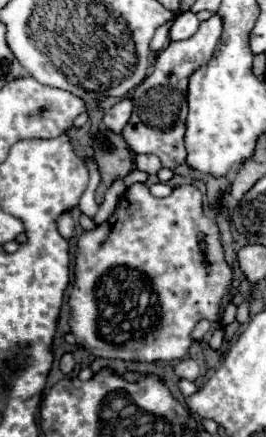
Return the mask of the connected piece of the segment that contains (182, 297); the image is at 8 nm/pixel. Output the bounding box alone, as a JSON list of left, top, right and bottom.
[69,183,233,361]

